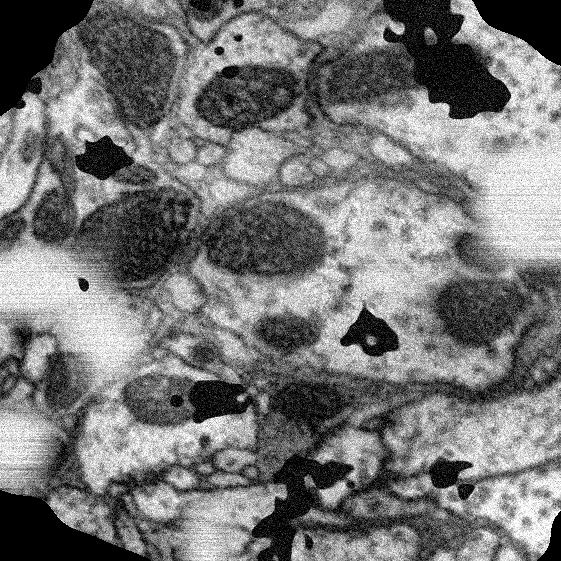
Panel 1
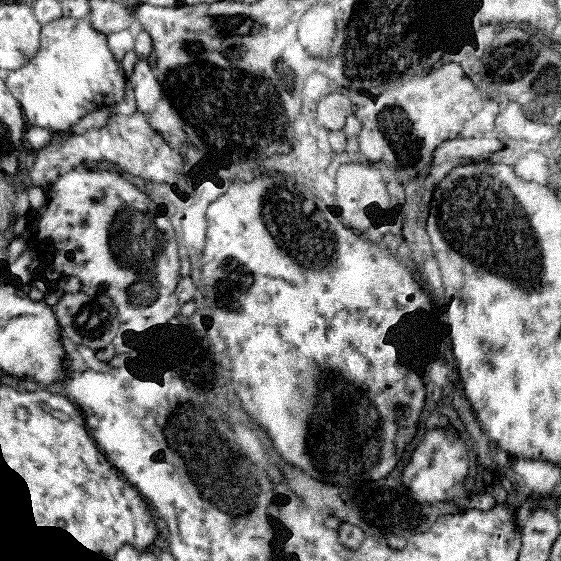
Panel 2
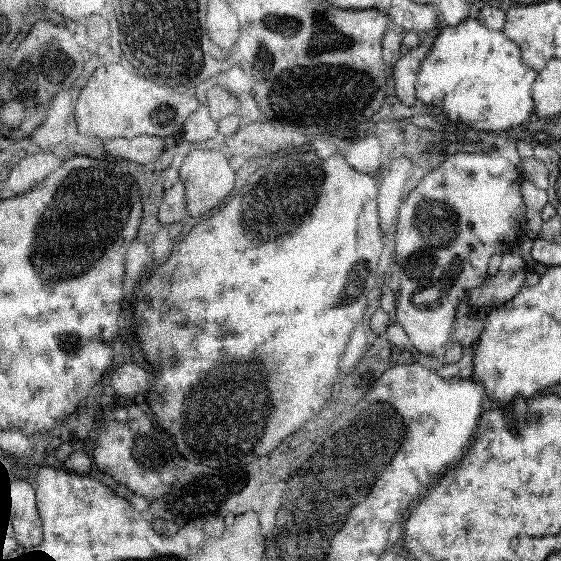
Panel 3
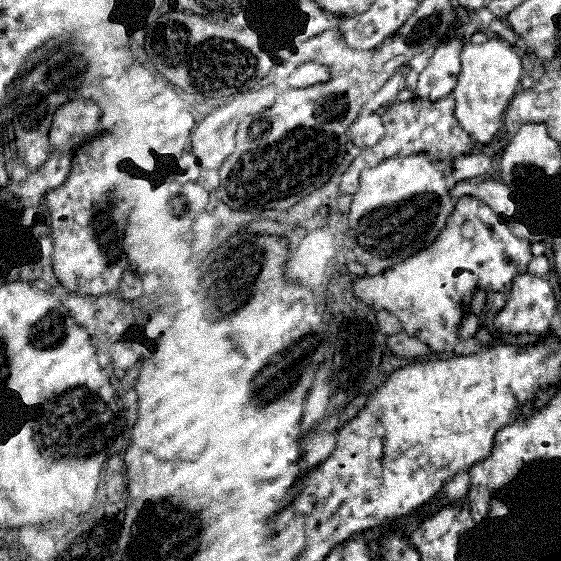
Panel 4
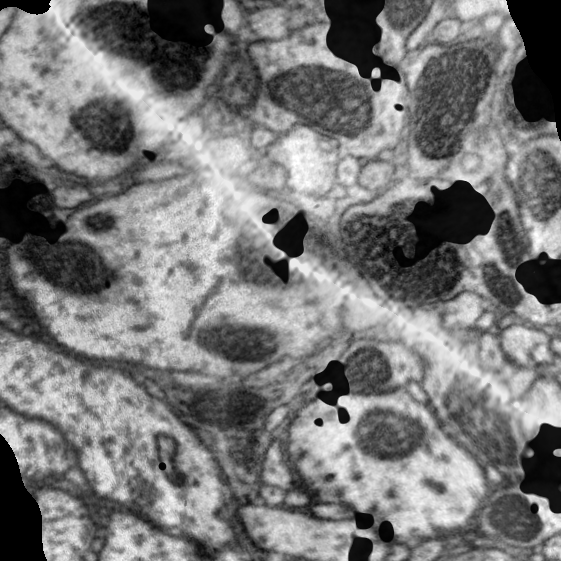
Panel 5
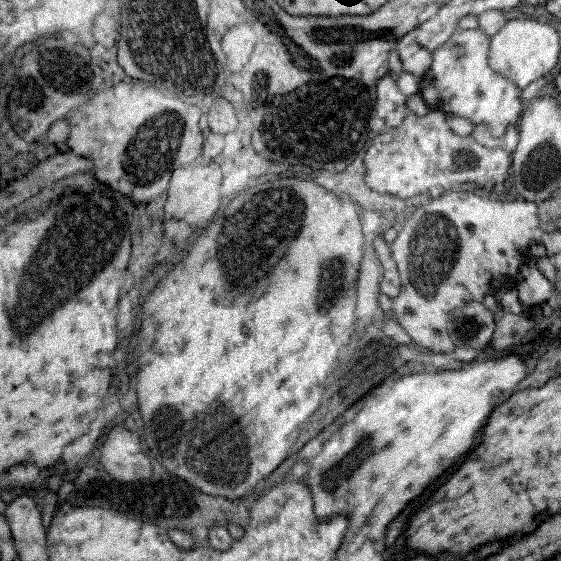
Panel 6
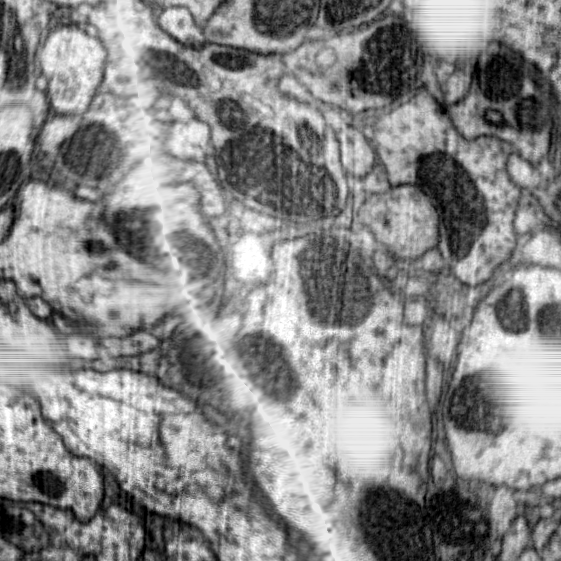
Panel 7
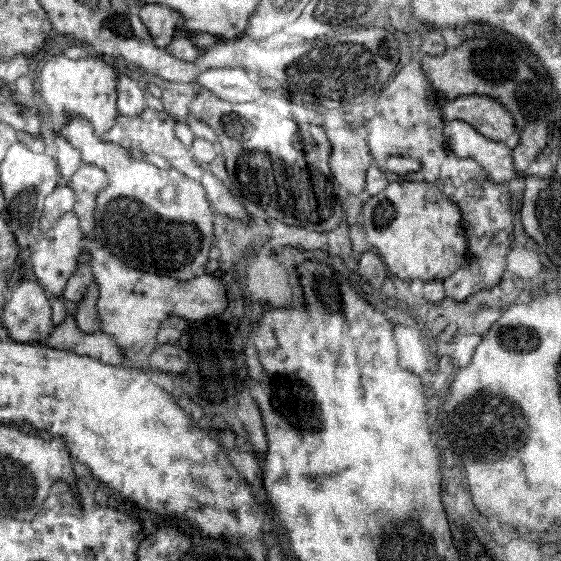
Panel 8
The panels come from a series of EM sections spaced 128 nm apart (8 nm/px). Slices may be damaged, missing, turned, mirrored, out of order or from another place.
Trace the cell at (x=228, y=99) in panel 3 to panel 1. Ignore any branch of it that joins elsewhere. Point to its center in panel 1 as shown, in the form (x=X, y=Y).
(x=183, y=152)

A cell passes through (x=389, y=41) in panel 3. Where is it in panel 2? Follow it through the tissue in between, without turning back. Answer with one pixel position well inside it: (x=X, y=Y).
(x=144, y=45)

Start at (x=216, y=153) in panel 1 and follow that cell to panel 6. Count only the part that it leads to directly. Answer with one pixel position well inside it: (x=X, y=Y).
(x=214, y=146)

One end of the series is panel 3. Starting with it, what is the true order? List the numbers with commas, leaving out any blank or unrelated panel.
3, 2, 6, 1, 5, 7, 4, 8

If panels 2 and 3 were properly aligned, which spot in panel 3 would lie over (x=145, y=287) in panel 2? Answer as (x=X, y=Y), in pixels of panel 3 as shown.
(x=424, y=282)

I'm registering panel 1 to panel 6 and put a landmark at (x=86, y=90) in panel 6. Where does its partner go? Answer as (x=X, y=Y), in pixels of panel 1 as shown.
(x=213, y=17)

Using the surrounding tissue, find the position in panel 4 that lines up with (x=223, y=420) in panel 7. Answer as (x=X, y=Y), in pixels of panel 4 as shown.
(x=330, y=424)

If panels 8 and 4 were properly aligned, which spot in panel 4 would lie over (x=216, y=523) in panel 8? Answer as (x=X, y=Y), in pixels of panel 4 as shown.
(x=342, y=516)

